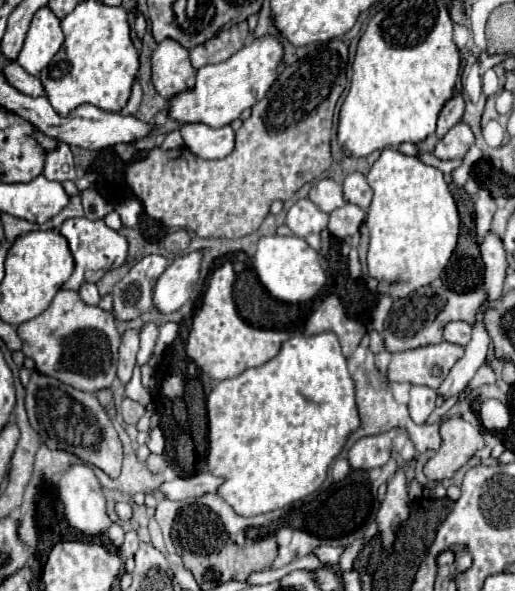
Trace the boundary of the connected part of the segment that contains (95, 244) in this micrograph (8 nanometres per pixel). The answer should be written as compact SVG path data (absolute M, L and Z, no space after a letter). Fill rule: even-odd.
M69 218L61 226L61 234L67 238L71 254L75 258L75 270L69 280L63 284L67 290L79 290L85 282L97 282L105 272L117 268L127 258L127 240L119 236L115 230L107 228L103 220L89 218Z

